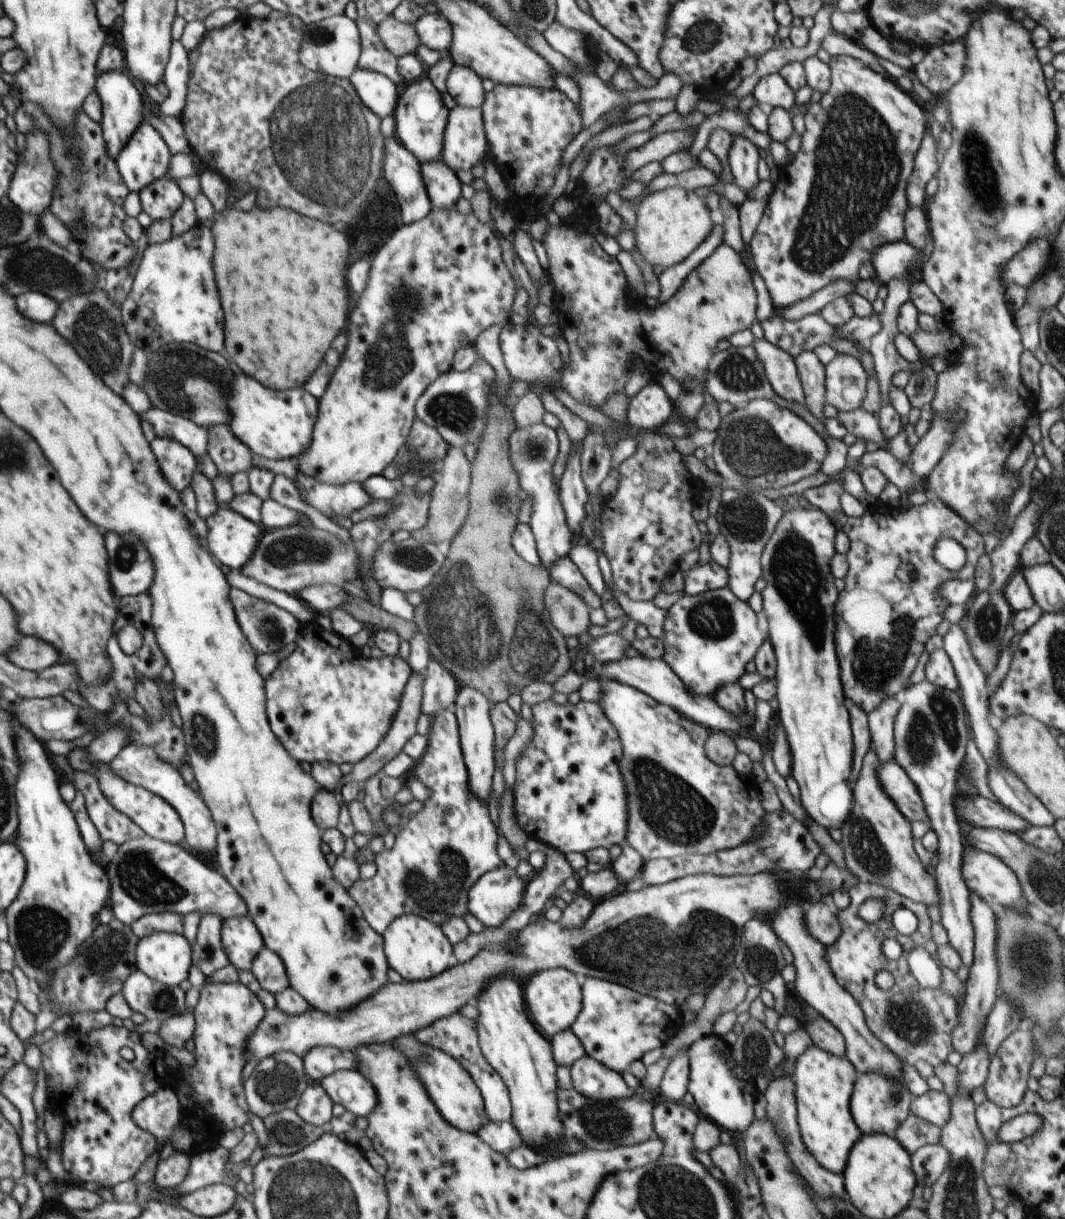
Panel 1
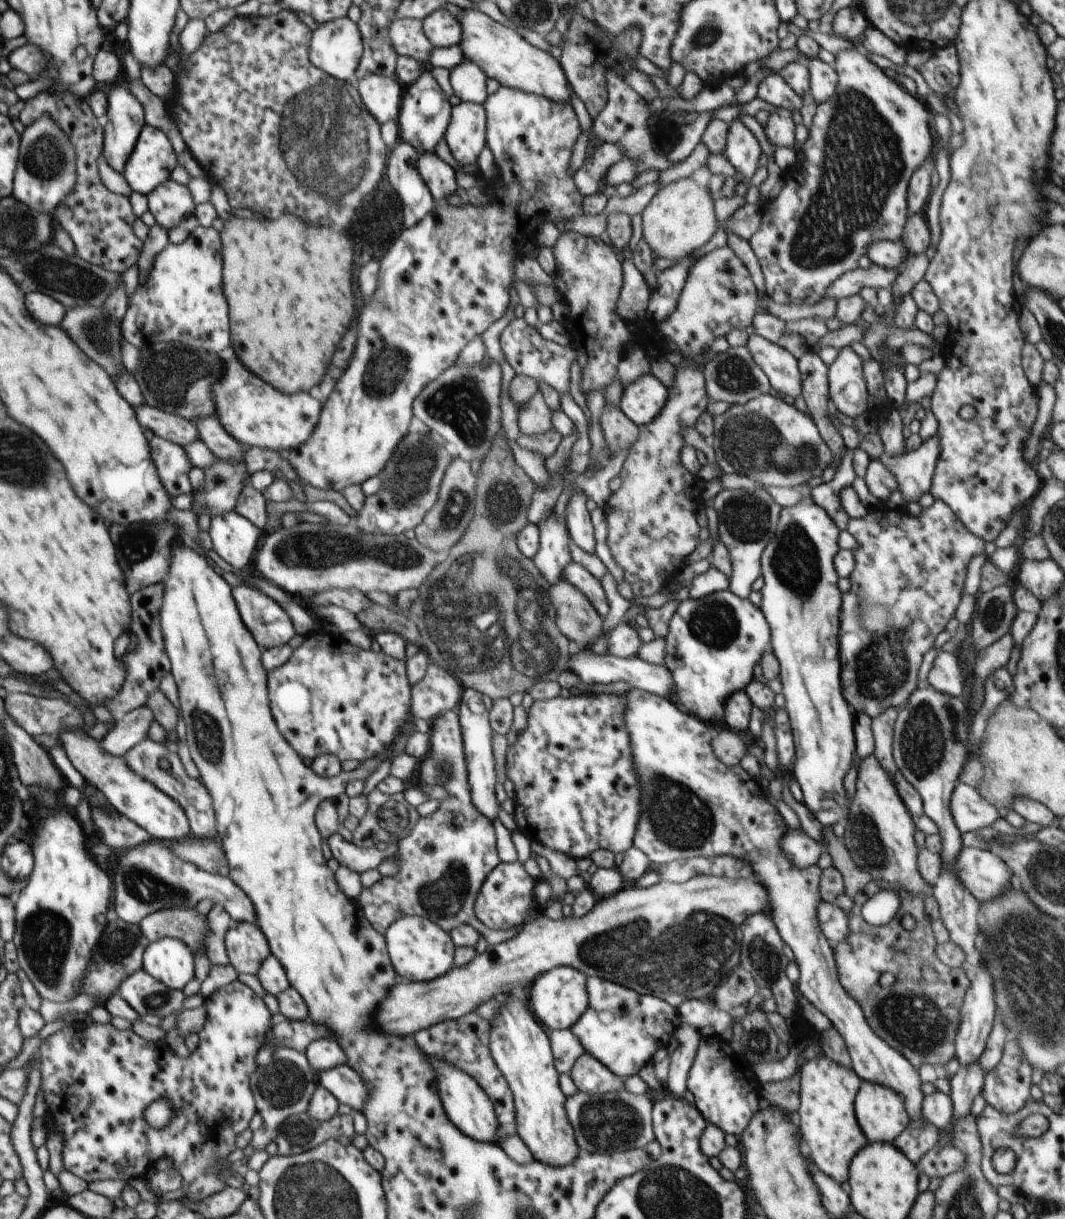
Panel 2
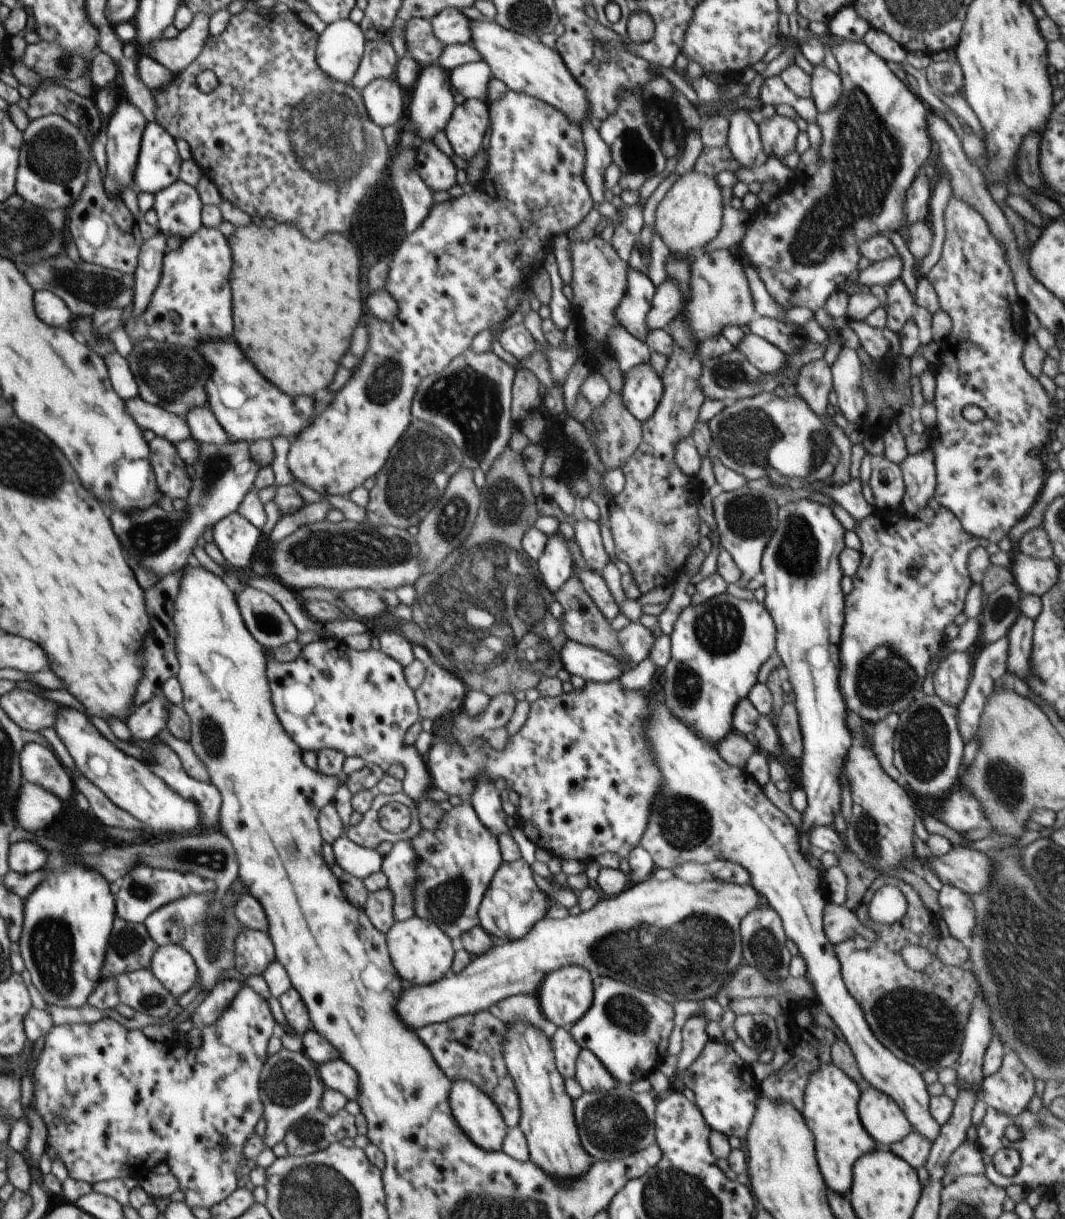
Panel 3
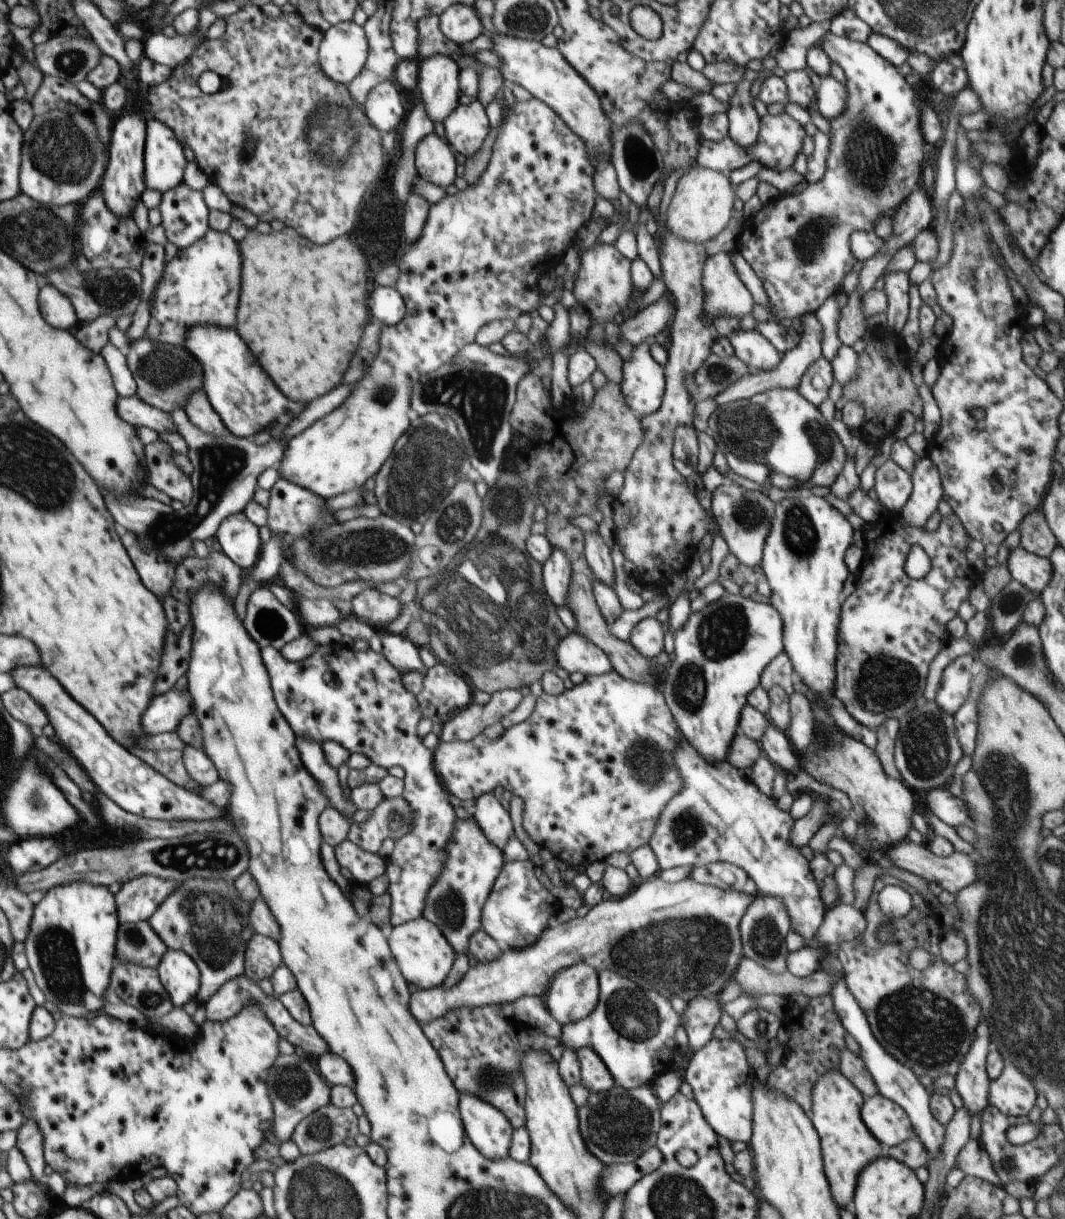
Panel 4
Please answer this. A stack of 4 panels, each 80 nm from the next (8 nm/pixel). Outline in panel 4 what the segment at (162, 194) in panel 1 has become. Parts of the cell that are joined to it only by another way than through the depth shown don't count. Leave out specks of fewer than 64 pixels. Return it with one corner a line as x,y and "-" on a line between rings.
187,181
163,193
160,206
162,222
167,240
175,244
179,250
198,242
209,228
210,210
203,197
202,191
192,190

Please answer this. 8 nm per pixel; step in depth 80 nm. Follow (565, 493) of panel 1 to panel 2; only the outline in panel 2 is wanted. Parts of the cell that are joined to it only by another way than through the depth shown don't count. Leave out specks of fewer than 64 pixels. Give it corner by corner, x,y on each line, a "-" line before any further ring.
573,491
571,499
566,505
565,512
568,520
569,535
584,552
595,554
596,540
594,527
590,521
590,513
586,509
586,495
580,491

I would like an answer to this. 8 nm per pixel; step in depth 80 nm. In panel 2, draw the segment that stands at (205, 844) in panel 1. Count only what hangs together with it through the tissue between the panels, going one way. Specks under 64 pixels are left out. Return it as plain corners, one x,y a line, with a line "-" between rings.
148,738
132,747
124,758
133,773
143,776
182,805
188,817
193,838
212,839
212,836
216,836
216,818
214,818
214,808
212,808
212,796
208,796
208,790
204,788
202,782
198,782
198,779
194,779
186,773
176,749
171,749
164,743
157,743

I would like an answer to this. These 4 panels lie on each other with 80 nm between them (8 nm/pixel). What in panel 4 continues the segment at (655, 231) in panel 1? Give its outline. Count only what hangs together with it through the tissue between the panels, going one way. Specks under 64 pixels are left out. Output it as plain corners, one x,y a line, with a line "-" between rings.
694,164
679,178
676,192
665,216
669,231
693,243
705,243
718,236
735,214
736,191
727,173

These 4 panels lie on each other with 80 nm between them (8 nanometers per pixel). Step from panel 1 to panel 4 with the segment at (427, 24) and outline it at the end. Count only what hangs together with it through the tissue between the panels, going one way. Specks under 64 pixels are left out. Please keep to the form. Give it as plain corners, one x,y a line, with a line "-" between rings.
462,3
449,6
439,16
439,27
450,40
460,46
485,32
475,6
466,6

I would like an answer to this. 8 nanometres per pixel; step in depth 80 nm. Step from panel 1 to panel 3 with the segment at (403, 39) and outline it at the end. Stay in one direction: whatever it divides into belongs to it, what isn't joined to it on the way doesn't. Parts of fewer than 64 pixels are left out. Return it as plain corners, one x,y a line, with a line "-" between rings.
411,18
405,26
407,54
423,67
436,63
442,56
445,44
434,34
429,18

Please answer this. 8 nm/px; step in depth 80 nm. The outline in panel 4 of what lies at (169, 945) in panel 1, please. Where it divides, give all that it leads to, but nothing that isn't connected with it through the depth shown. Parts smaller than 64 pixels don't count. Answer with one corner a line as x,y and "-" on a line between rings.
168,949
157,971
175,1007
195,1000
201,985
201,972
195,960
184,951

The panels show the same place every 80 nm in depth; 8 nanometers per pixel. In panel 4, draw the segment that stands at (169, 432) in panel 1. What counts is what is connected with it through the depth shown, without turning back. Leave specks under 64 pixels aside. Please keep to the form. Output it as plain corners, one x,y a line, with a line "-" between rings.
137,394
131,397
120,397
120,418
134,428
148,426
158,434
164,430
177,432
171,416
163,410
154,408
144,402

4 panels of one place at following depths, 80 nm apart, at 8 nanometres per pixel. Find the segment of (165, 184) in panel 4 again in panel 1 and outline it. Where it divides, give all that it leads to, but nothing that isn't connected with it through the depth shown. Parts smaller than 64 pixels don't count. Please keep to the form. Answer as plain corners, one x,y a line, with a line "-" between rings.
146,120
136,129
136,132
132,135
129,143
124,149
121,149
121,153
116,158
116,166
121,174
122,180
128,187
129,191
134,191
139,193
144,187
149,187
155,180
163,179
168,176
168,164
172,162
173,154
170,152
166,141
163,136

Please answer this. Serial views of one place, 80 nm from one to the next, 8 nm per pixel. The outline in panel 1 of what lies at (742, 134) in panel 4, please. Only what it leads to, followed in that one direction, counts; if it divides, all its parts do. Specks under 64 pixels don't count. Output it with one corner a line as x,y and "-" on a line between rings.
734,135
732,148
728,152
728,164
734,177
734,184
743,191
748,192
760,182
756,172
758,160
760,160
758,147
754,146
748,138

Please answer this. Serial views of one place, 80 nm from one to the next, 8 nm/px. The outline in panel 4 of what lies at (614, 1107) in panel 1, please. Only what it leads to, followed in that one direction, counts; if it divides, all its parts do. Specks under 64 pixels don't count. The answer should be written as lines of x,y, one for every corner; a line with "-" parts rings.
615,1084
610,1090
590,1093
588,1102
578,1109
580,1134
584,1137
588,1150
606,1166
632,1163
643,1152
656,1146
657,1134
661,1129
661,1105
653,1088
642,1086
626,1090

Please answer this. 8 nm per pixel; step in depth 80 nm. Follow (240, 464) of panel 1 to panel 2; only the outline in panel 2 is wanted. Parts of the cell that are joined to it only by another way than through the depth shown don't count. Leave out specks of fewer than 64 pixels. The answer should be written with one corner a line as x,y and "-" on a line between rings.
206,415
190,421
197,426
199,440
206,444
214,456
231,461
244,461
245,453
240,449
239,442
228,434
216,416

